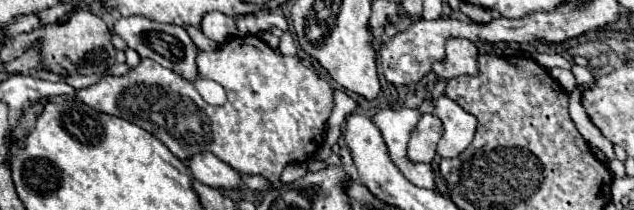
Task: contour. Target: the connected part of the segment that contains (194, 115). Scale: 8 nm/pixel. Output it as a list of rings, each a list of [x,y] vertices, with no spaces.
[[[244,35],[244,37],[234,37],[216,51],[210,53],[200,51],[196,63],[200,77],[214,79],[226,89],[228,101],[222,107],[208,105],[198,95],[198,91],[192,87],[190,81],[182,79],[174,71],[164,69],[162,65],[150,59],[142,59],[140,65],[130,69],[130,73],[126,73],[124,77],[104,75],[96,85],[80,89],[78,99],[100,113],[116,115],[152,133],[180,161],[186,161],[196,153],[210,151],[238,173],[262,175],[272,183],[278,183],[280,173],[286,165],[306,161],[324,143],[326,121],[334,109],[334,89],[324,77],[320,77],[314,69],[306,67],[298,57],[286,57],[282,53],[276,53],[262,39],[254,35]]]

